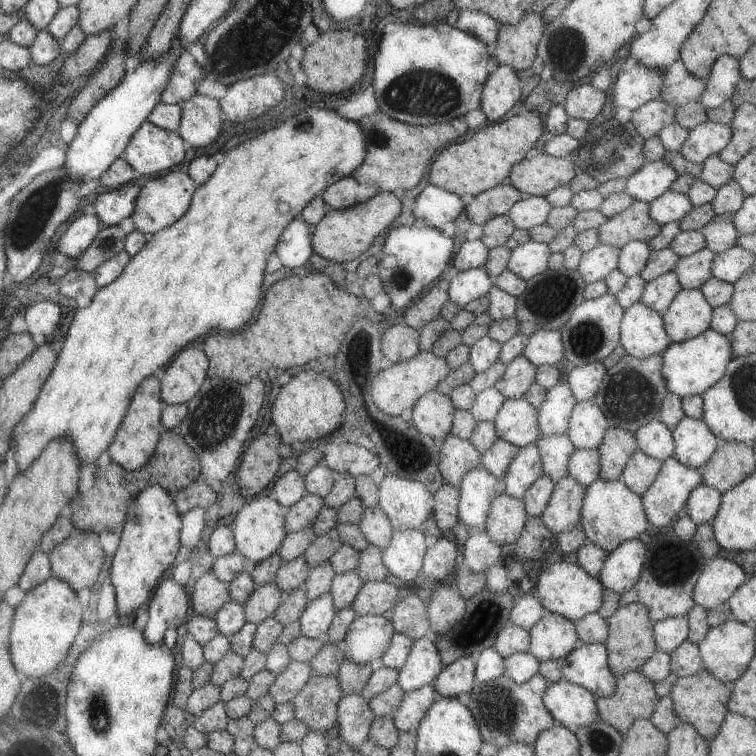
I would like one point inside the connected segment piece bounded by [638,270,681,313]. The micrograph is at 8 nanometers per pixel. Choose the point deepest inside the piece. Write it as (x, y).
(657, 294)

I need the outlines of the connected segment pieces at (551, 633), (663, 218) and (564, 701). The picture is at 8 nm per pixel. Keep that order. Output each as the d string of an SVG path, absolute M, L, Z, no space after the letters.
M549 611L528 630L528 636L527 651L543 663L564 659L579 644L573 621Z
M669 189L649 202L649 218L661 226L671 221L678 222L692 207L686 194Z
M562 678L557 682L548 683L548 686L541 698L543 706L553 721L568 728L569 732L574 733L577 728L599 720L596 698L588 690Z

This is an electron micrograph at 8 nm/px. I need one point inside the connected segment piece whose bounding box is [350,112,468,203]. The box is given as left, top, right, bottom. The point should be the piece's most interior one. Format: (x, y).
(396, 154)

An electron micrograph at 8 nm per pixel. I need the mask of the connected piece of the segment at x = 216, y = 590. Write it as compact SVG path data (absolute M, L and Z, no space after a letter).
M205 573L199 576L190 587L188 600L191 608L199 616L213 619L219 608L229 601L228 583L217 580L213 574Z

